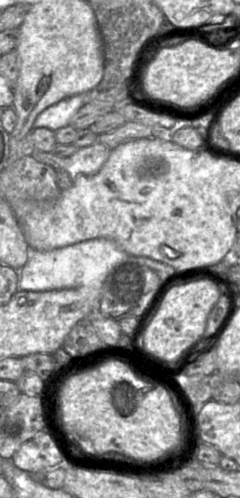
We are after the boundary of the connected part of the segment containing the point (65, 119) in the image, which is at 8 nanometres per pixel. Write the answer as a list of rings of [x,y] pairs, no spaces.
[[[78,94],[59,101],[42,111],[34,121],[34,128],[57,131],[70,124],[76,112],[87,102],[87,94]]]

